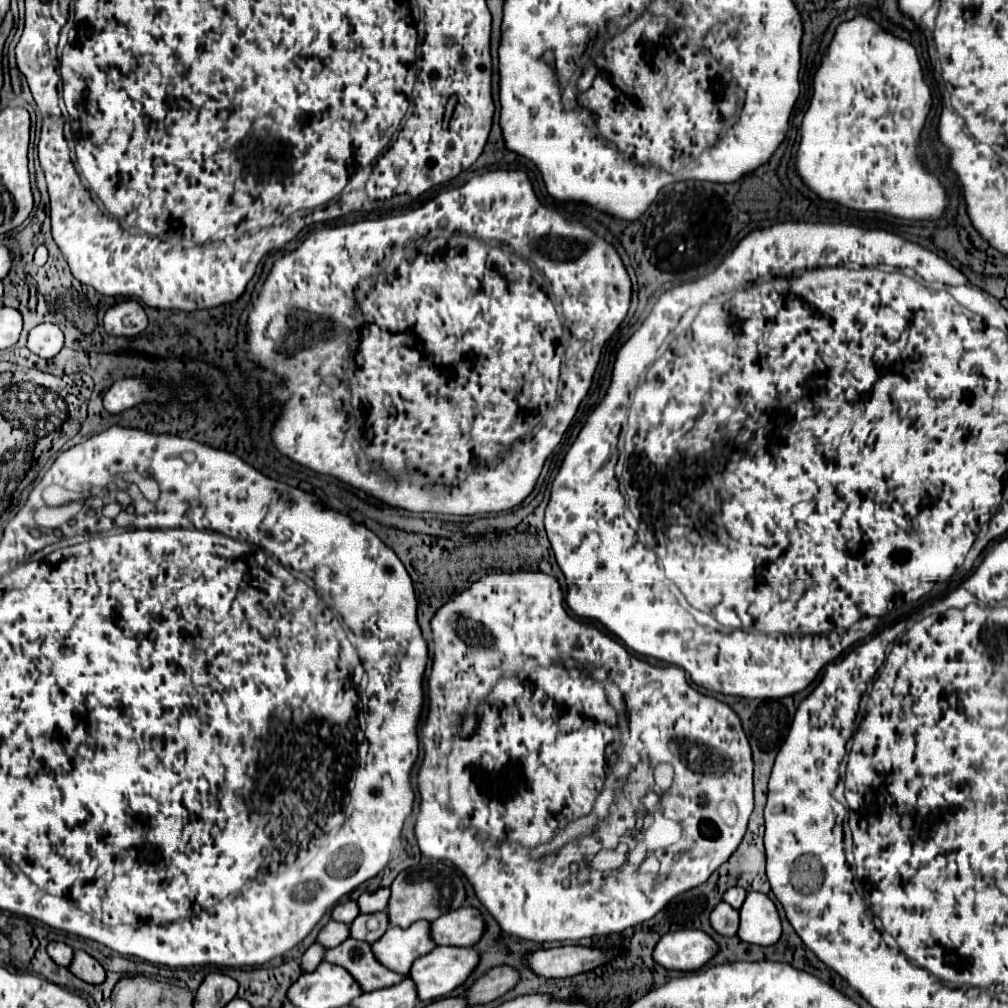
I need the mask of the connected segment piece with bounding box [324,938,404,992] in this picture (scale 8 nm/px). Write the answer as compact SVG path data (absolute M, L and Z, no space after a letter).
M348 938L336 948L326 950L324 962L340 964L344 970L352 974L352 978L362 986L362 992L372 992L380 988L388 988L404 980L404 976L384 968L372 954L370 944Z

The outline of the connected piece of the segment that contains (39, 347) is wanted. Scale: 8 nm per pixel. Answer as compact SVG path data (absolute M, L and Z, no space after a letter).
M38 324L30 330L26 348L40 358L54 358L64 346L64 334L56 324Z

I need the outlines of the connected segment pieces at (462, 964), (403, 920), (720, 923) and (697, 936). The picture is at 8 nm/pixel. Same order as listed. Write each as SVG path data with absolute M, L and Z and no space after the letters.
M436 946L426 956L420 956L410 970L410 978L416 984L420 1000L434 1000L456 986L460 986L474 966L478 964L478 952L474 948Z
M430 860L424 862L424 866L412 866L396 876L396 880L392 882L392 896L388 902L388 918L390 924L398 928L408 928L416 920L432 922L442 912L460 908L464 898L466 898L464 876L452 864Z
M720 902L710 914L710 924L718 934L734 936L738 930L738 912L730 904Z
M676 930L658 940L652 958L668 970L690 972L702 968L716 952L716 942L702 930Z

